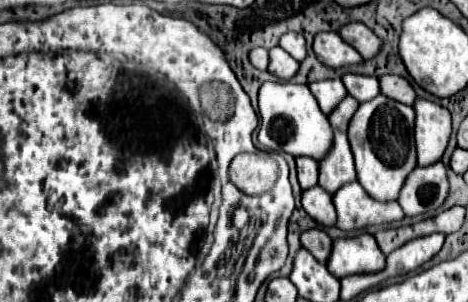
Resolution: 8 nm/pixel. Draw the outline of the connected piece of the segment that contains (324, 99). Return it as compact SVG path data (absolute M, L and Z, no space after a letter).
M322 79L322 81L314 81L308 85L310 91L314 93L322 113L330 113L340 101L342 97L346 95L346 89L344 89L344 83L342 79Z

